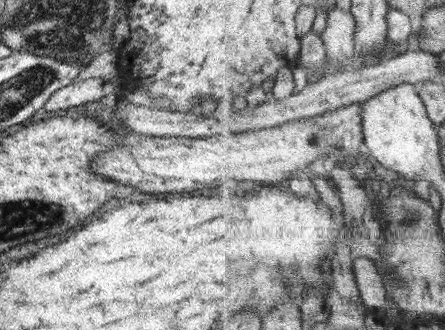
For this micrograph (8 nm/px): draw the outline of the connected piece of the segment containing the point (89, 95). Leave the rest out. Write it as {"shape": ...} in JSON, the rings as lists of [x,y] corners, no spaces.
{"shape":[[[100,77],[83,79],[75,83],[69,83],[63,88],[57,89],[42,106],[42,112],[61,112],[76,106],[81,108],[86,102],[99,100],[103,96],[103,84]]]}

